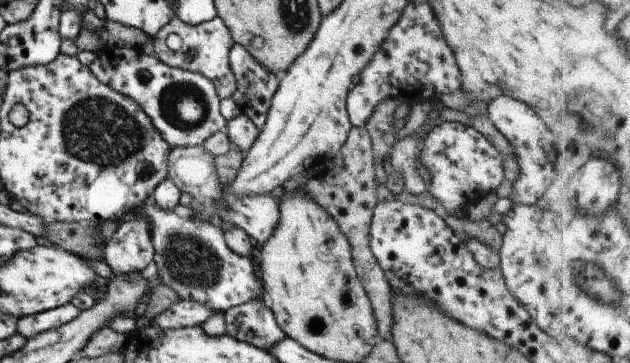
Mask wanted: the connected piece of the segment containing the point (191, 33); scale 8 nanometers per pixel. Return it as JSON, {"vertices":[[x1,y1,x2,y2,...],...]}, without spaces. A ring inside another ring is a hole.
{"vertices":[[217,16,208,22,190,26,183,23,179,18,171,18,169,23,159,30,157,36,152,39,156,56,170,67,179,67,191,72,199,72,207,77,219,95,220,100,232,98,236,91,235,77,229,67,229,51,235,44,225,22],[169,35,179,35,181,37,181,47,179,50,171,50,167,47,167,37]]}

